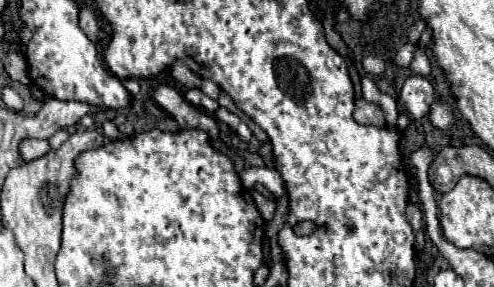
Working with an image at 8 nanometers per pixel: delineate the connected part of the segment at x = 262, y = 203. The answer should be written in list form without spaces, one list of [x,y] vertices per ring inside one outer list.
[[[253,190],[251,194],[253,194],[253,198],[255,198],[255,204],[257,204],[257,208],[259,208],[261,216],[263,216],[263,218],[269,222],[269,220],[273,218],[273,214],[275,214],[275,200],[267,200],[265,196],[257,194],[255,190]]]

